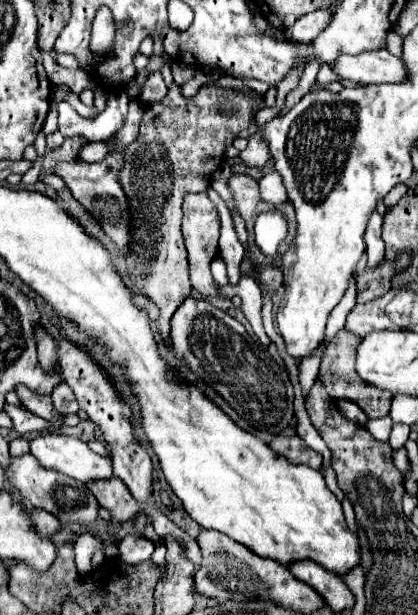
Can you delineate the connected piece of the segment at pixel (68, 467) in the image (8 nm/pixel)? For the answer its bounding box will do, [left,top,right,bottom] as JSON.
[30,433,114,483]

